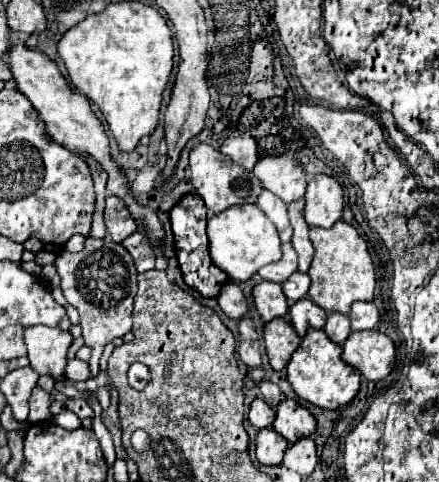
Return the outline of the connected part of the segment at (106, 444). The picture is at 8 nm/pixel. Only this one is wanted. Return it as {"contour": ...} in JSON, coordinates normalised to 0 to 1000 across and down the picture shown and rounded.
{"contour":[[[219,826],[196,830],[214,855],[210,892],[228,919],[244,967],[257,967],[264,954],[262,927],[253,902],[230,871],[232,844]]]}

